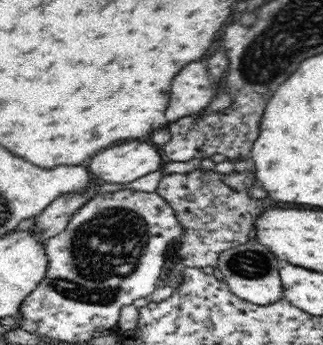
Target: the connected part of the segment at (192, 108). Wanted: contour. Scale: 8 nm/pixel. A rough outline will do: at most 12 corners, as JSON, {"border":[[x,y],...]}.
{"border":[[203,63],[185,65],[171,87],[167,125],[214,98]]}

